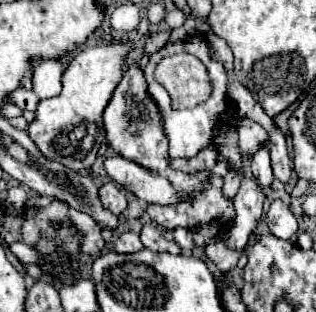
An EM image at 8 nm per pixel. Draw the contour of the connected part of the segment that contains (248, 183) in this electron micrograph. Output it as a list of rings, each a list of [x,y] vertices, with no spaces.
[[[245,178],[239,187],[237,196],[233,198],[235,204],[235,226],[223,236],[223,242],[231,250],[241,250],[247,244],[249,234],[257,228],[263,216],[263,202],[265,190],[253,178]]]

